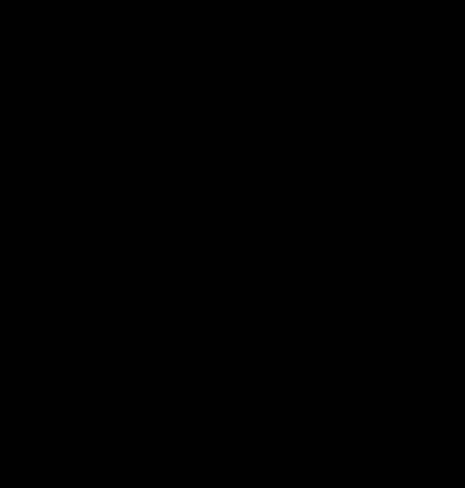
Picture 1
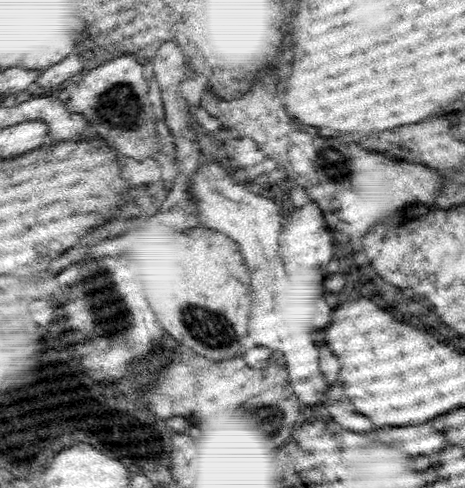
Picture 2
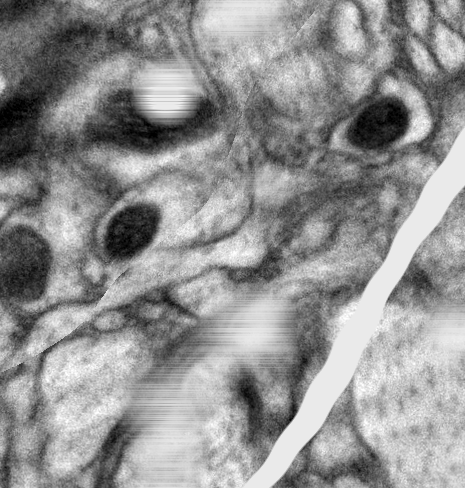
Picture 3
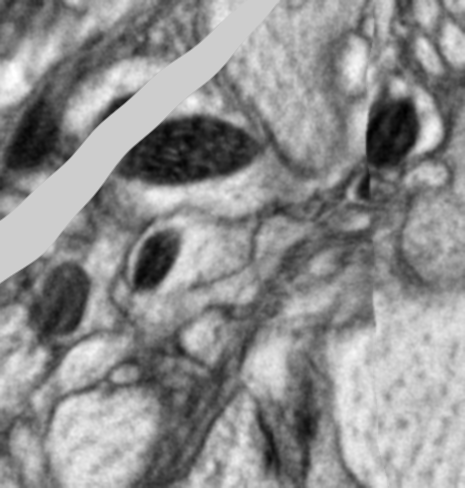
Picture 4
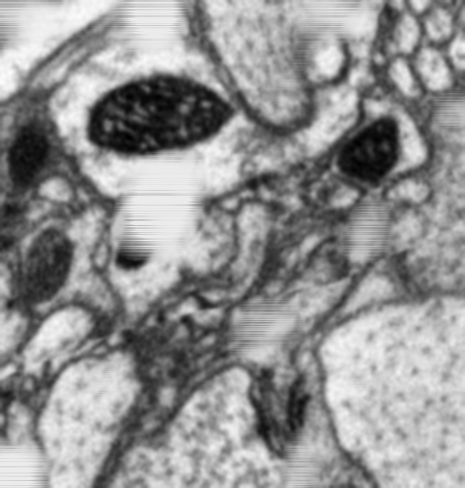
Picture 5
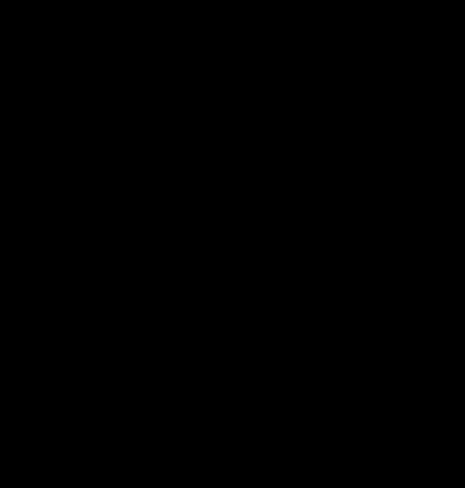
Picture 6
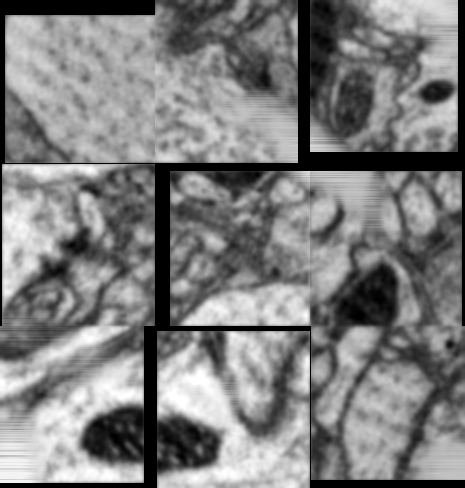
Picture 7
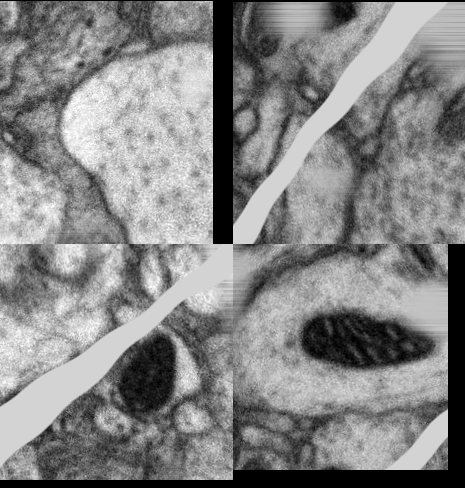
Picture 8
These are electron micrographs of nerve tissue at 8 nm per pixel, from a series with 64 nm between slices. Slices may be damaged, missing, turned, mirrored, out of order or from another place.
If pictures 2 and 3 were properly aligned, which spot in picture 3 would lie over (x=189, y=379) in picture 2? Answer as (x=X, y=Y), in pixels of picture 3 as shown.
(x=80, y=195)

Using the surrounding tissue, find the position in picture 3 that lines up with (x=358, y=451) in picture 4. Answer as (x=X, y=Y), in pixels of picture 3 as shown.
(x=367, y=416)

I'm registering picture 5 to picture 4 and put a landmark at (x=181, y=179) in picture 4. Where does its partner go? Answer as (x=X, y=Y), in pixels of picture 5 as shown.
(x=152, y=147)

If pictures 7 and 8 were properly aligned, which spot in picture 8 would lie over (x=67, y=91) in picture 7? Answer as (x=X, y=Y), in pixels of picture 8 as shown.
(x=130, y=155)

